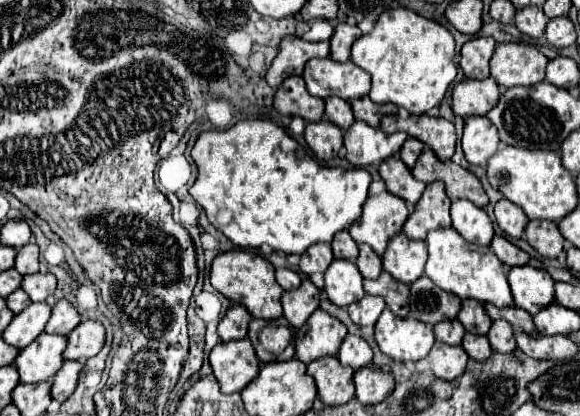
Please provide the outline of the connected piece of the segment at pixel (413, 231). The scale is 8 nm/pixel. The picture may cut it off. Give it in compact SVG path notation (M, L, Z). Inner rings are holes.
M432 182L426 186L402 232L410 240L426 240L430 230L448 228L450 224L450 198L446 196L442 182Z

